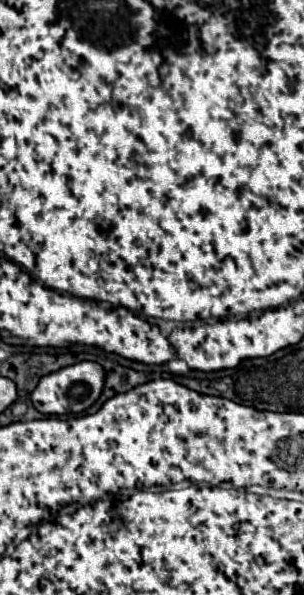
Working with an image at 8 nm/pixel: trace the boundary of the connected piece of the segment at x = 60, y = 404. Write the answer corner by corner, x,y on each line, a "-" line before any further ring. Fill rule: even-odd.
80,361
68,367
62,367
60,371
48,373
40,379
36,389
32,391
32,403
34,407
44,415
64,415
64,413
82,413
88,407
94,405
94,401
100,397
106,381
106,371
102,365
94,361

